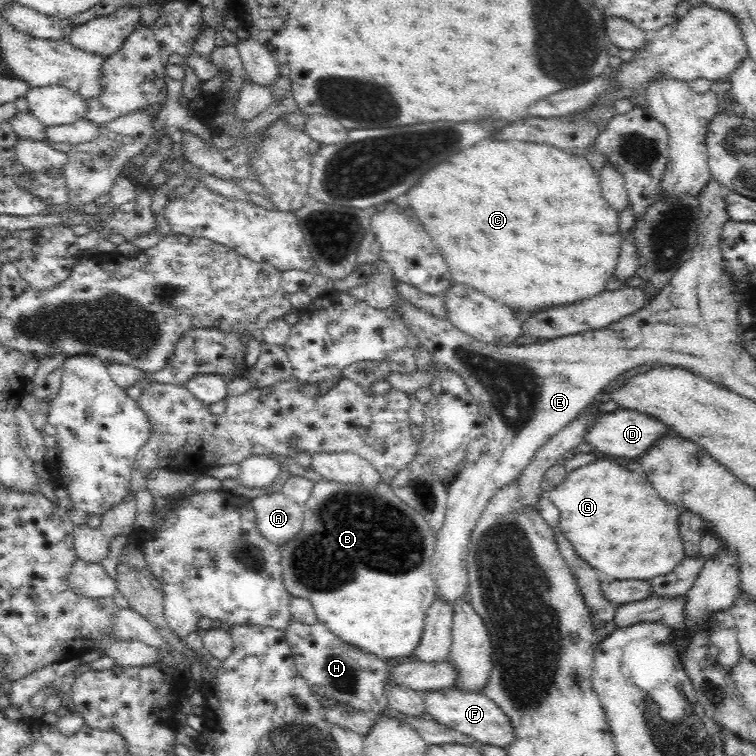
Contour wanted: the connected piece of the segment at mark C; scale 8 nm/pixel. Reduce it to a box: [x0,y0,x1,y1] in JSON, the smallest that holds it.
[404,139,624,310]

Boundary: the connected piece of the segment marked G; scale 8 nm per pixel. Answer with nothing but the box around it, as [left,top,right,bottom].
[549,460,686,581]

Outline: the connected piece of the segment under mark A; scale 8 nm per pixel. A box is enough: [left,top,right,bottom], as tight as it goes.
[251,493,303,546]

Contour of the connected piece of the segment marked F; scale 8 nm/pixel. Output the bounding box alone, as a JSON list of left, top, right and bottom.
[421,687,515,747]

